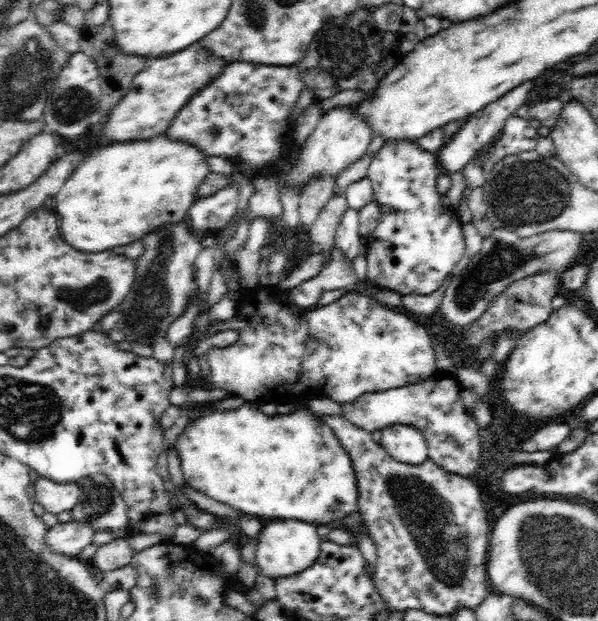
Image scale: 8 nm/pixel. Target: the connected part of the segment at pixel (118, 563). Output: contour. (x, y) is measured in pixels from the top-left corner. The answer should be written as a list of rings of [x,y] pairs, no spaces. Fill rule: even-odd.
[[[118,538],[99,546],[91,564],[104,572],[110,572],[126,565],[134,565],[134,556],[140,551],[134,549],[129,539]]]

